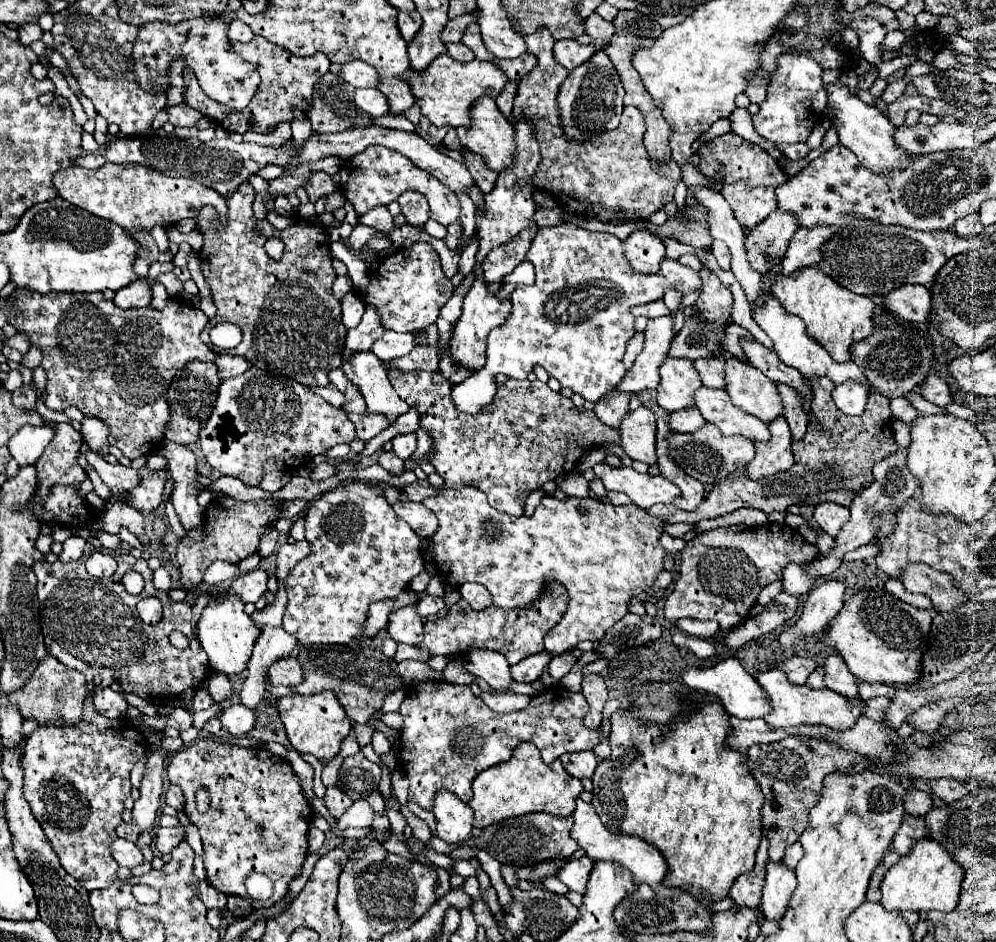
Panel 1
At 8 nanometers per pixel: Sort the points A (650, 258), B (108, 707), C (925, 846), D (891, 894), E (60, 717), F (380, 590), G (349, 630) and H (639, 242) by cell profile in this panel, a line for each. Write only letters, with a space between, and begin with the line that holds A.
A H
B
C D
E
F G

